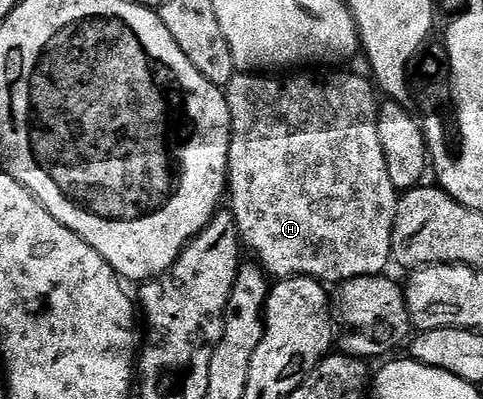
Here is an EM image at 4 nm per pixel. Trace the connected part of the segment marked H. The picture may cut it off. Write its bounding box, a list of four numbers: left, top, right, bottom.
[223,73,399,285]

